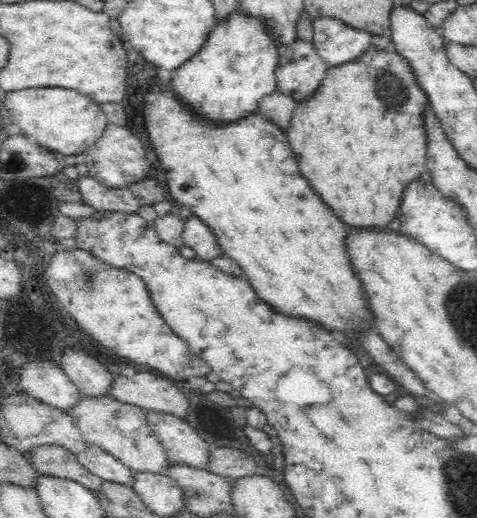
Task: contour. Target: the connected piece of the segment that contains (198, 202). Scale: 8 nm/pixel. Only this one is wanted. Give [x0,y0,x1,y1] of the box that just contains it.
[142,74,370,334]

